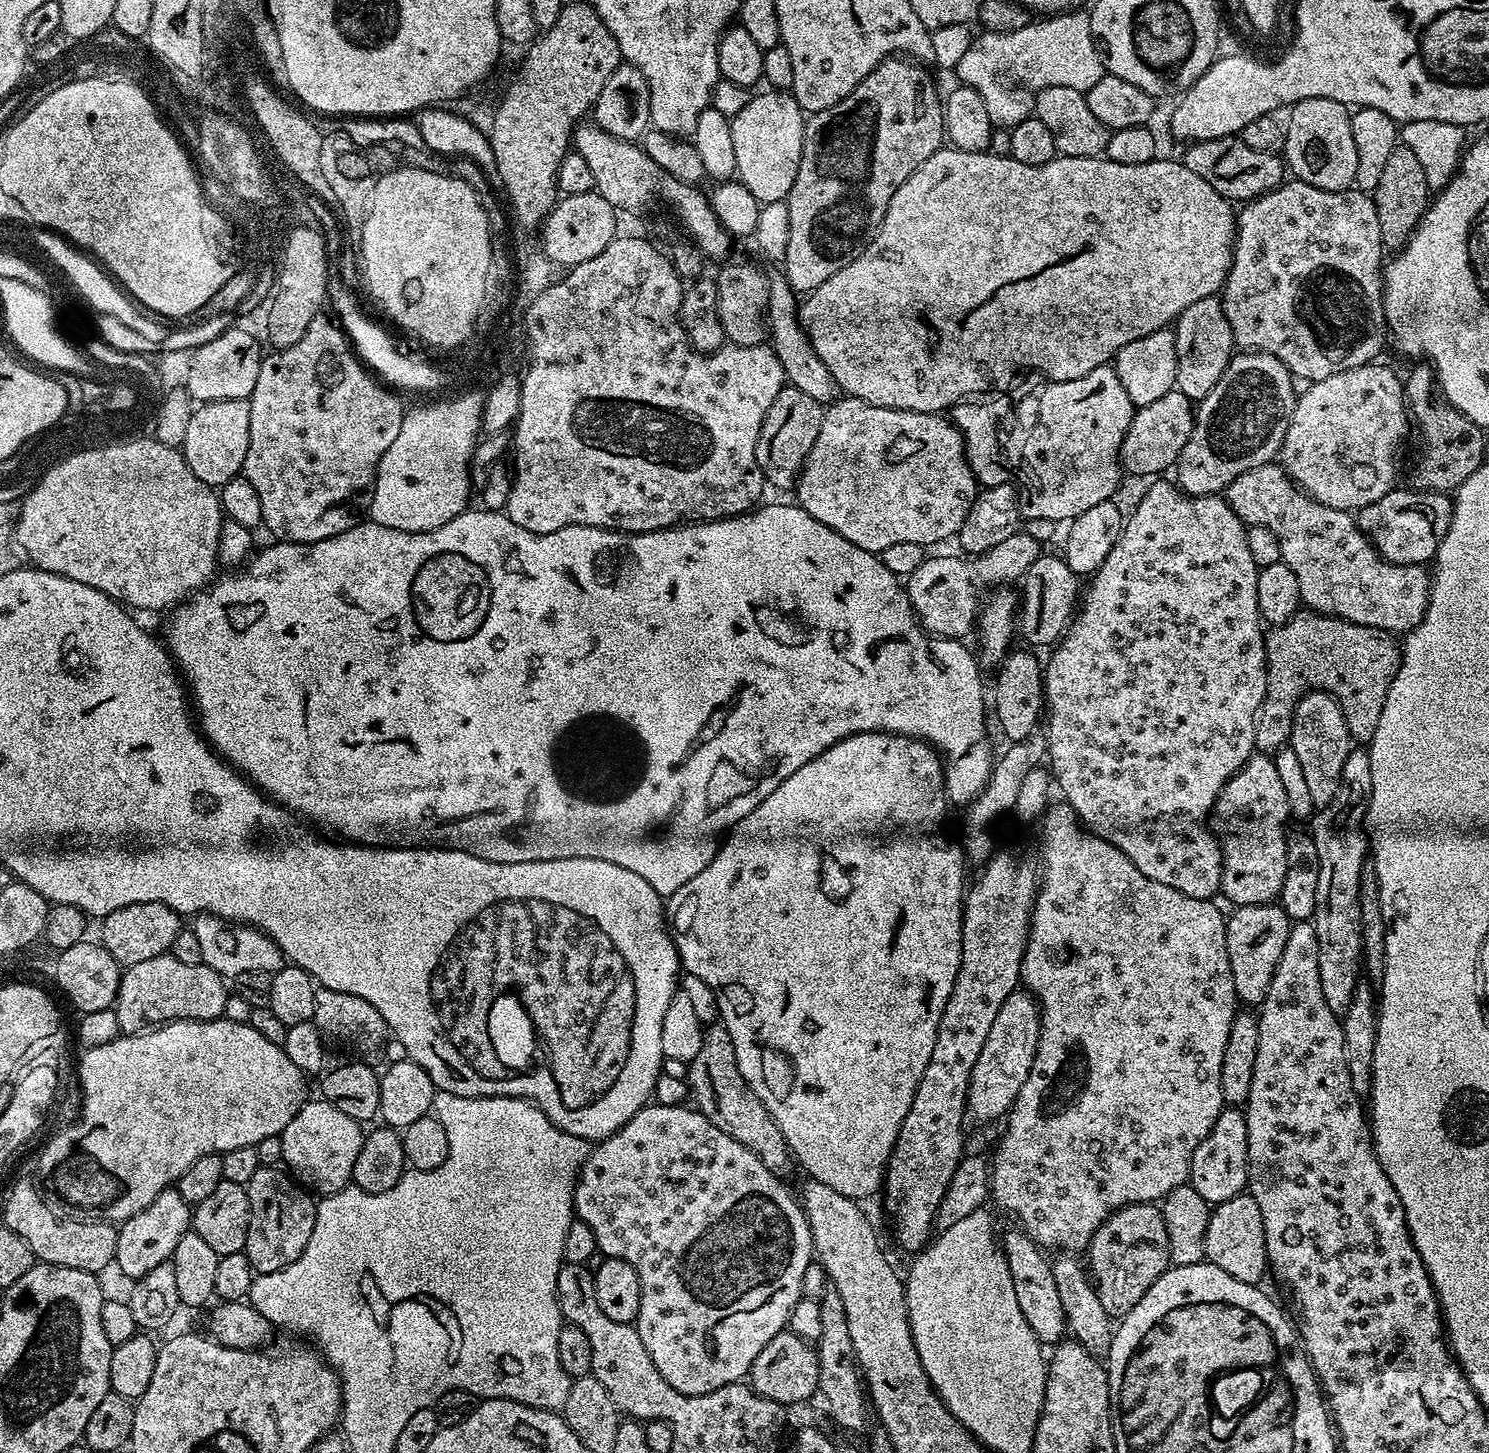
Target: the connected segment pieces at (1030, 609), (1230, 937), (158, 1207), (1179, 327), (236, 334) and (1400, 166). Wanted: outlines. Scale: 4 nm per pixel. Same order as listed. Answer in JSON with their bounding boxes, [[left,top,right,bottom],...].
[[1018,554,1082,645],[1226,903,1293,1005],[115,1187,191,1278],[1174,295,1234,402],[182,326,262,402],[1374,146,1430,249]]

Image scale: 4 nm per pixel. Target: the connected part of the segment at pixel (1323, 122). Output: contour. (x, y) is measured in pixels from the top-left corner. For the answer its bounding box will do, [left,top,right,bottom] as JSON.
[1282,98,1358,191]

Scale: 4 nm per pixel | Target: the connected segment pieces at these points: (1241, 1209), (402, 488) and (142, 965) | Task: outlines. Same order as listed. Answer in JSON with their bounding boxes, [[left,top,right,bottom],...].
[[1204,1196,1270,1285],[370,392,484,532],[114,954,230,1036]]

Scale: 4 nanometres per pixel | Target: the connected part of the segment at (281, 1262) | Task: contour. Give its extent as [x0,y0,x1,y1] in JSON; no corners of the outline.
[244,1166,317,1274]

